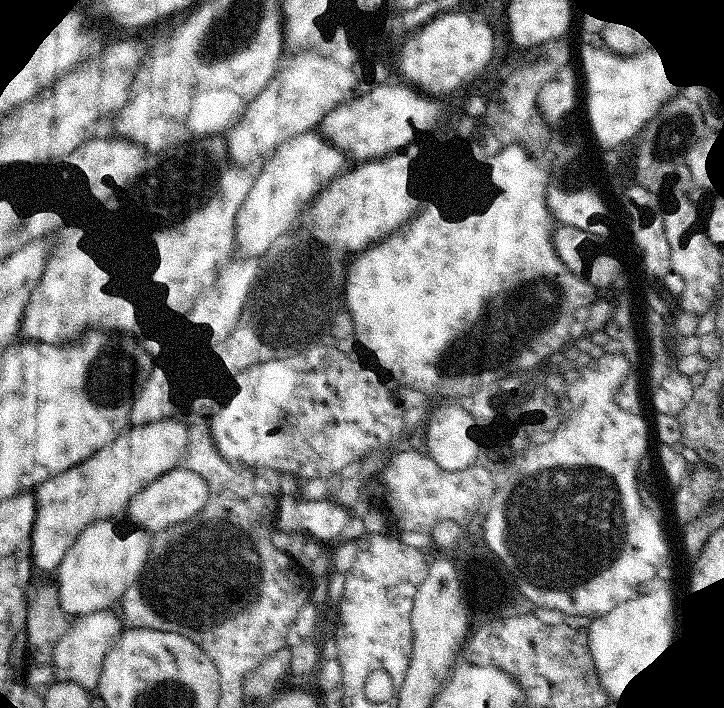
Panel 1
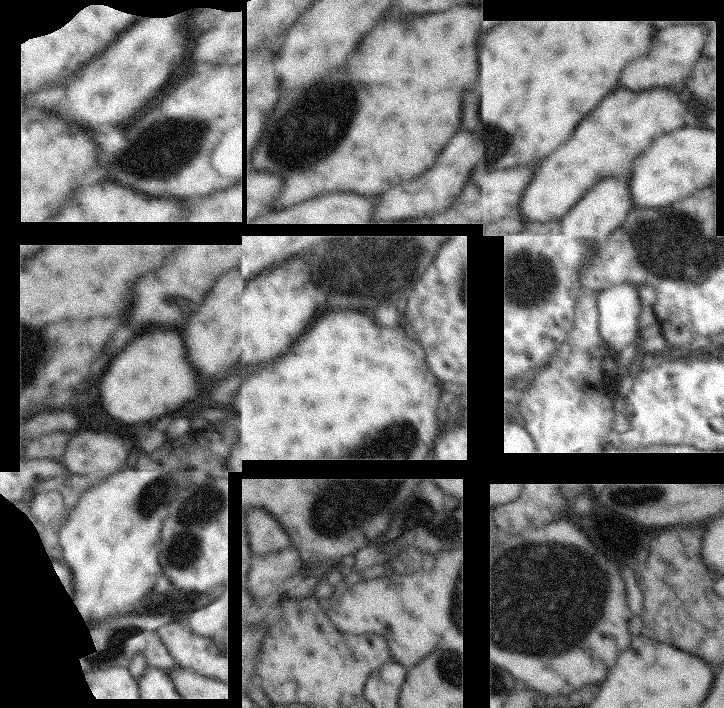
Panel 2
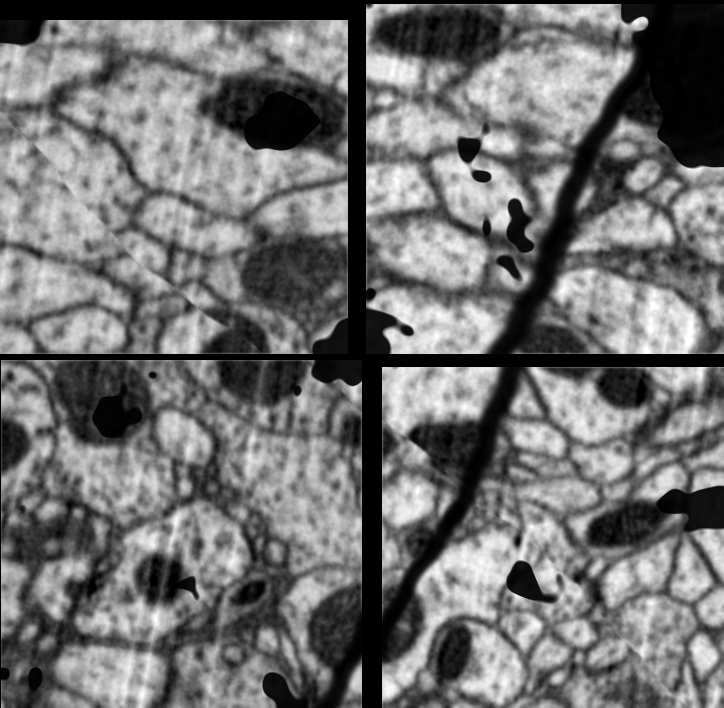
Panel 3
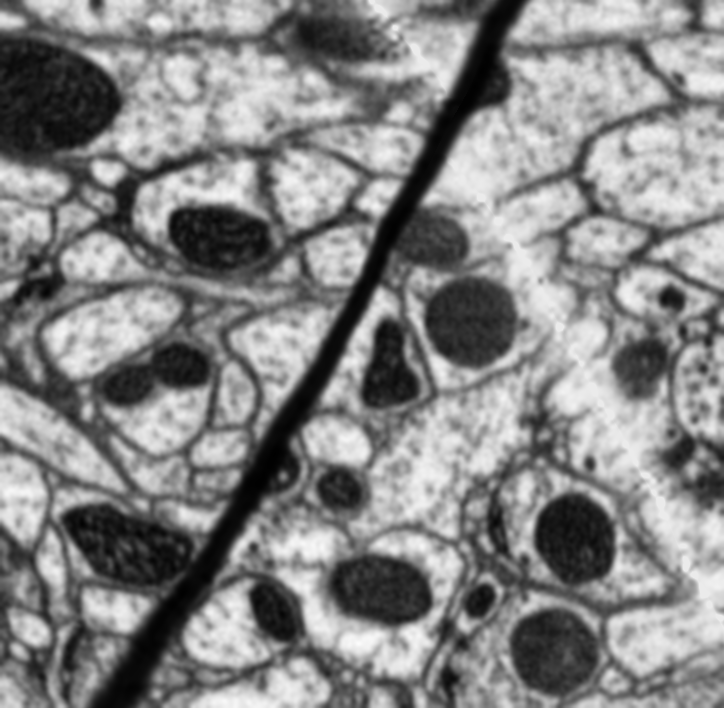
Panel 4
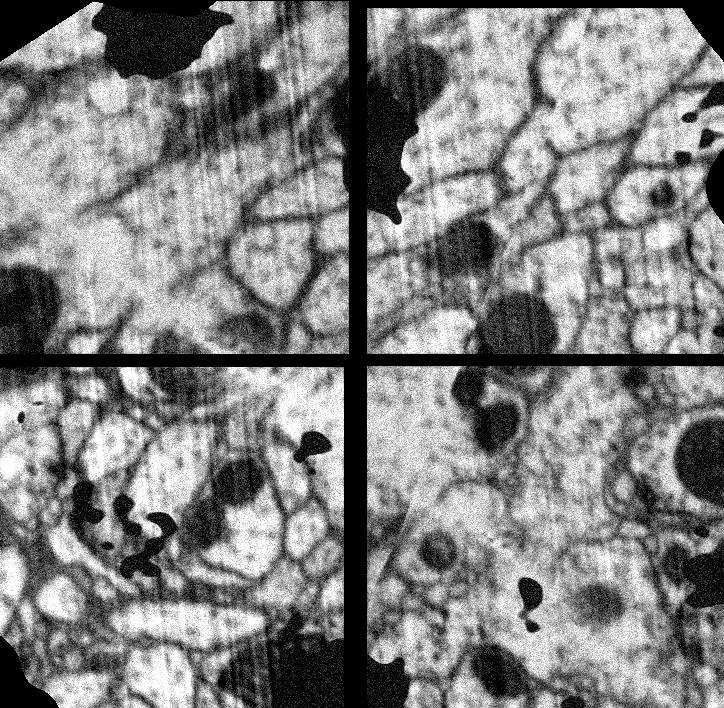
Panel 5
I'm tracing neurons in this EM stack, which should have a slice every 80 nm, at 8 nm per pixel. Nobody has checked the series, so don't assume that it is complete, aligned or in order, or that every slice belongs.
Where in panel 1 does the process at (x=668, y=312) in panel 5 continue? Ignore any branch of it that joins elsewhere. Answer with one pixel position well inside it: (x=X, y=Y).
(x=325, y=520)

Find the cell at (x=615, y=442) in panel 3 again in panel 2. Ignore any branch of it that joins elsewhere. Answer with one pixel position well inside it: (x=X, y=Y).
(x=211, y=616)

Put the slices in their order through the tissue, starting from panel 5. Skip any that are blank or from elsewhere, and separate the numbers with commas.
5, 4, 3, 2, 1

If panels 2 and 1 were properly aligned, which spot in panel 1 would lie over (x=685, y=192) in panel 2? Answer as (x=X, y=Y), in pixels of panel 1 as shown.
(x=120, y=588)

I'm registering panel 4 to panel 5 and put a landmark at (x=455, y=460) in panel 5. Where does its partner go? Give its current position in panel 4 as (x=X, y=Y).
(x=347, y=386)

